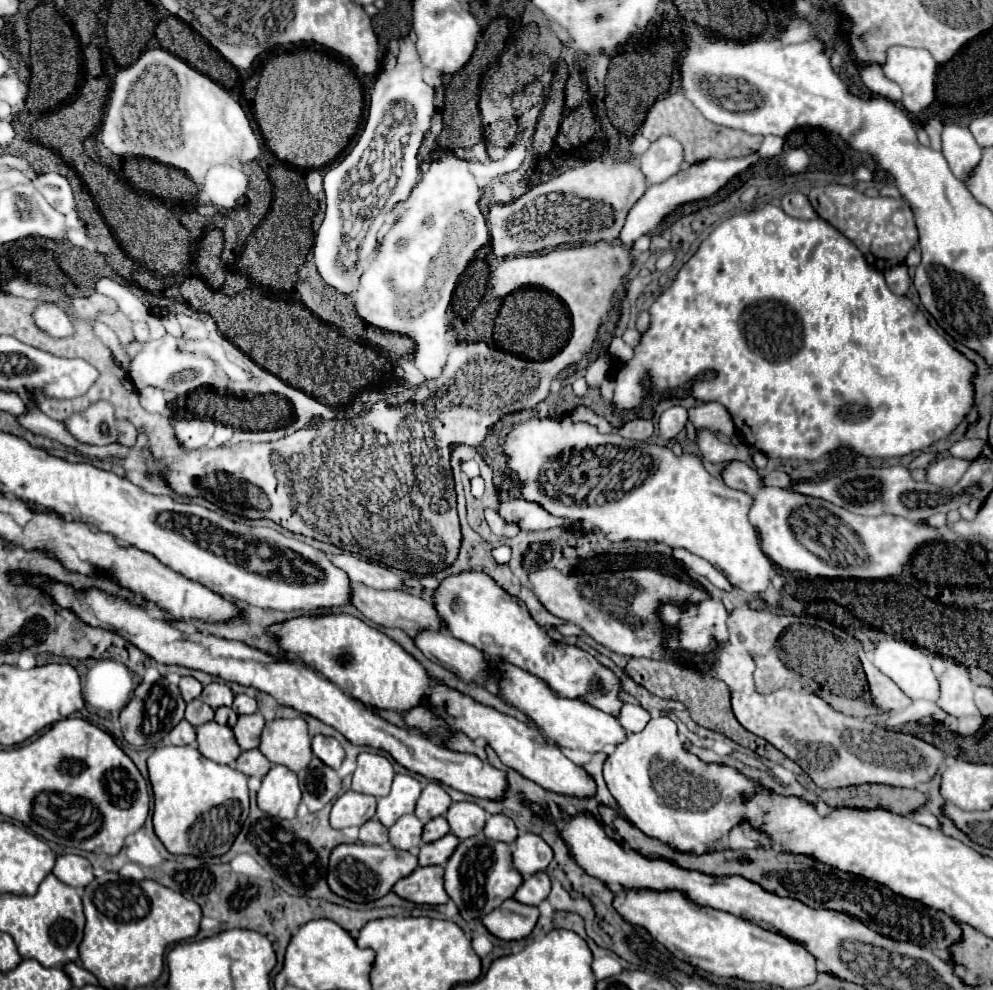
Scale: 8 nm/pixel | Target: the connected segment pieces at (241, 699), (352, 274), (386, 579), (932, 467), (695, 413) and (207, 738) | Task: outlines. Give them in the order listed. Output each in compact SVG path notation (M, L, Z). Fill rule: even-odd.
M237 694L233 702L233 710L237 714L255 714L257 712L257 700L249 698L247 694Z
M407 36L401 38L397 66L377 76L371 90L369 116L359 142L343 162L329 166L325 174L327 212L315 236L313 254L321 278L339 292L355 290L359 260L371 256L383 218L397 202L407 200L419 178L417 150L435 112L433 88L423 82L421 72L423 64L415 42Z
M353 552L331 554L329 560L337 568L347 572L349 580L353 580L353 582L363 582L363 584L369 584L371 588L385 588L385 590L397 588L397 590L403 590L401 580L405 578L405 574L399 572L399 570L389 570L381 562L371 562L367 558L359 558Z
M953 456L935 460L935 462L931 462L931 464L925 468L927 482L945 488L945 486L949 486L949 484L955 484L955 482L961 478L961 474L967 472L969 466L971 466L971 460L953 458Z
M713 402L713 404L697 404L688 410L689 420L696 430L699 428L709 428L713 432L718 432L726 436L732 436L735 426L727 410Z
M209 722L197 728L197 744L199 752L217 764L233 766L239 756L233 730L229 726L219 726L217 722Z

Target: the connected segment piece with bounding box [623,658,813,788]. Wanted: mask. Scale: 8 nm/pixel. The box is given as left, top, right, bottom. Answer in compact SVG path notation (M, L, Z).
M631 658L623 670L639 686L647 688L655 696L683 702L687 706L691 718L699 726L705 726L705 728L715 730L715 732L721 732L727 738L735 740L737 744L741 744L745 748L751 748L761 758L767 758L767 760L771 760L775 764L781 764L783 768L791 770L805 788L813 786L809 776L805 776L805 772L801 772L801 768L797 768L797 764L793 764L793 760L789 760L787 756L781 756L781 752L777 752L777 748L773 748L771 744L765 744L765 740L757 740L757 736L749 736L749 732L745 732L745 728L741 728L741 724L737 724L737 720L733 716L733 710L729 708L729 688L725 688L725 684L721 684L721 680L713 680L711 676L705 676L705 674L701 674L701 672L689 668L689 666L683 666L679 662L661 662L661 660L647 660L647 658Z

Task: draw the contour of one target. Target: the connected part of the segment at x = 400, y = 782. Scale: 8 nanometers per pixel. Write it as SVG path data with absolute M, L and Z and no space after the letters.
M397 774L391 786L391 792L377 800L375 818L383 826L393 826L397 818L403 814L411 814L415 810L415 802L421 794L421 784L409 774Z

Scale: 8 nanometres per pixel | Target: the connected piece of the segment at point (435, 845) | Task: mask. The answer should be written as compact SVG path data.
M451 832L445 834L443 838L423 844L419 850L419 866L431 866L431 864L445 864L445 860L449 860L449 856L453 854L453 848L457 846L457 836L453 836Z

